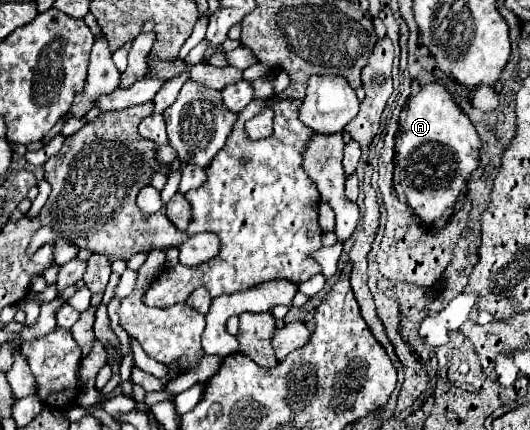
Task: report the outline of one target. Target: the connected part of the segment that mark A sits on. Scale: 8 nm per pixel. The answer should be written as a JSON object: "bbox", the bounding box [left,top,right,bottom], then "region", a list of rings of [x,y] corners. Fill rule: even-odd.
{"bbox":[396,82,482,224],"region":[[[438,82],[422,86],[408,104],[408,110],[400,116],[396,136],[396,178],[404,188],[408,206],[424,224],[434,224],[458,202],[468,176],[478,168],[480,148],[482,142],[472,122],[456,106],[448,90]]]}

